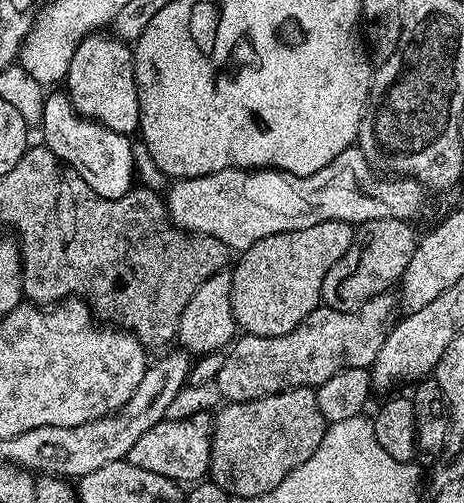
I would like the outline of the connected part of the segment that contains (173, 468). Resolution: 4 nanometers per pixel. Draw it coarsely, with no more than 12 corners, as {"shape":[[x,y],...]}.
{"shape":[[214,418],[148,428],[128,461],[197,484],[209,475]]}

